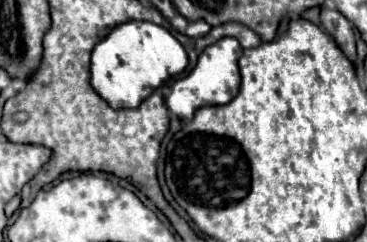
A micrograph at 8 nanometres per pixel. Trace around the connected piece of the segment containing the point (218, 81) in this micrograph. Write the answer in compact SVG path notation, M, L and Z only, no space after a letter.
M224 37L212 45L208 45L200 57L196 67L186 75L174 81L170 95L166 97L166 106L180 119L190 121L196 109L206 105L226 105L238 95L240 87L240 73L238 73L238 57L242 55L242 47L236 39Z

